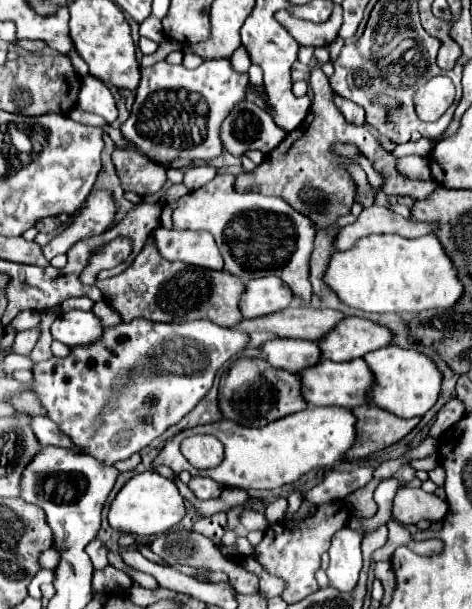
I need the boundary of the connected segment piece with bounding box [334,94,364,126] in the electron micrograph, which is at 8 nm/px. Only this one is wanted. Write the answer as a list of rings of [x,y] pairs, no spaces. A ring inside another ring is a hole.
[[[334,94],[334,104],[336,104],[336,108],[340,108],[340,112],[346,116],[348,122],[354,122],[360,126],[364,124],[364,110],[358,104],[354,104],[354,102],[338,96],[338,94]]]

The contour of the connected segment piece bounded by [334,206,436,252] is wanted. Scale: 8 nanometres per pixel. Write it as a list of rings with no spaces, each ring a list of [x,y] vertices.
[[[370,206],[362,210],[356,222],[340,228],[334,240],[334,250],[336,252],[348,250],[358,238],[370,234],[398,234],[404,238],[418,238],[424,234],[432,234],[434,230],[436,226],[420,224],[416,220],[406,220],[400,214],[392,212],[388,206]]]

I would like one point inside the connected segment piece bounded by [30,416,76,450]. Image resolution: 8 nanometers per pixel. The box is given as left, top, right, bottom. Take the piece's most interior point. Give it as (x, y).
(46, 432)

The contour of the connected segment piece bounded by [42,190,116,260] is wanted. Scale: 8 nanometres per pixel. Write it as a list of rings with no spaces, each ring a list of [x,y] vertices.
[[[92,192],[88,196],[88,206],[76,218],[72,218],[72,224],[60,236],[56,236],[52,242],[44,246],[44,258],[52,260],[54,256],[64,254],[74,242],[108,230],[112,226],[114,214],[116,206],[110,192]]]

